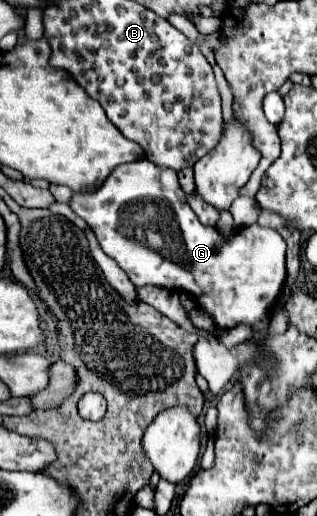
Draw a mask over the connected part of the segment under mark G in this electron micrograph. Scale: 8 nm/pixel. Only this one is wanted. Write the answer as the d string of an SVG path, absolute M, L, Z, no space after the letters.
M150 160L118 166L96 192L74 194L70 208L94 230L102 250L118 262L134 286L152 284L170 290L186 290L196 298L200 308L214 318L218 328L230 330L238 324L250 324L254 326L254 340L266 336L268 310L276 304L286 280L286 242L276 230L252 224L230 238L222 238L216 228L200 224L186 202L176 172Z

